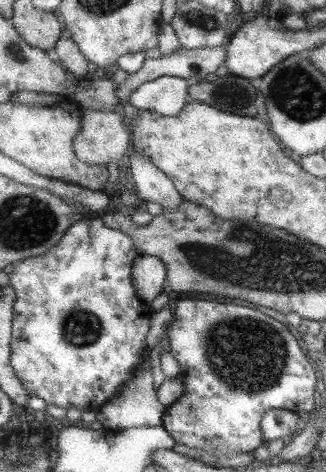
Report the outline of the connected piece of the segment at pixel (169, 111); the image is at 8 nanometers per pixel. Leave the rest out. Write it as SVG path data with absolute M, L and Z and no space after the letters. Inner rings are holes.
M161 76L135 88L128 103L137 110L174 117L189 101L187 84L180 77Z

